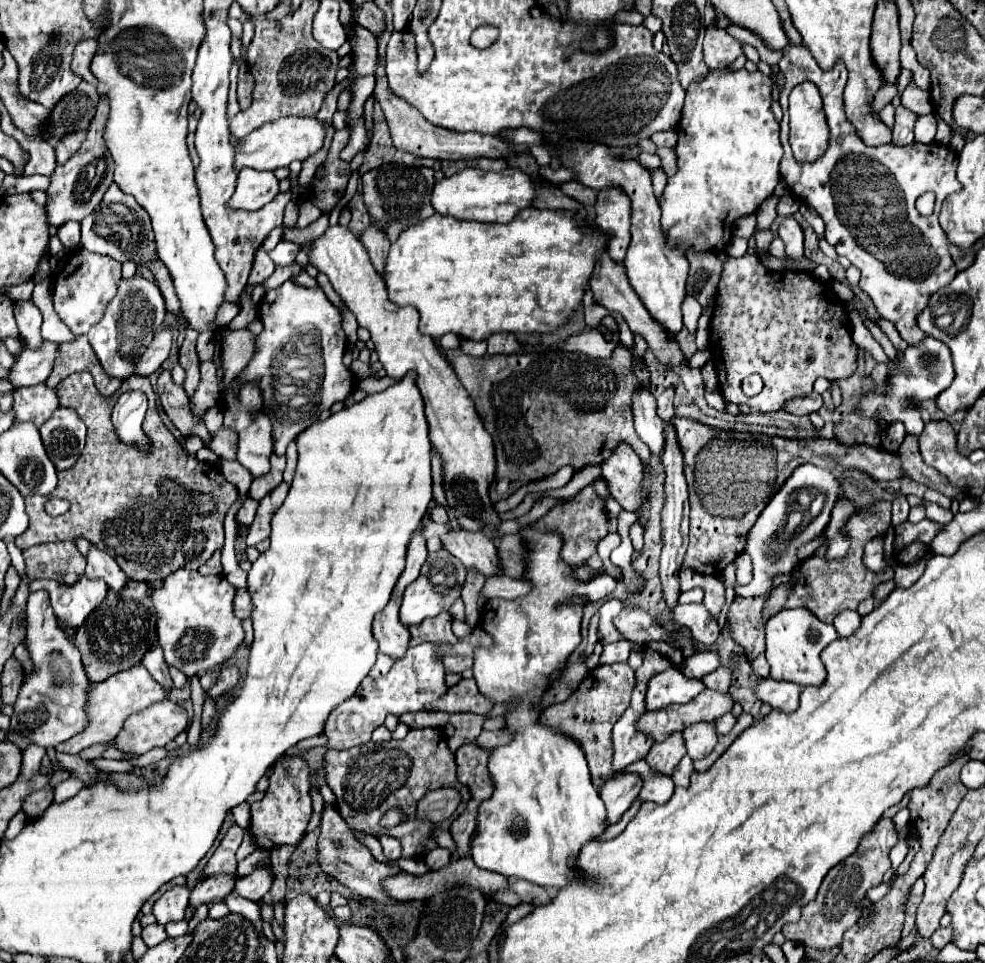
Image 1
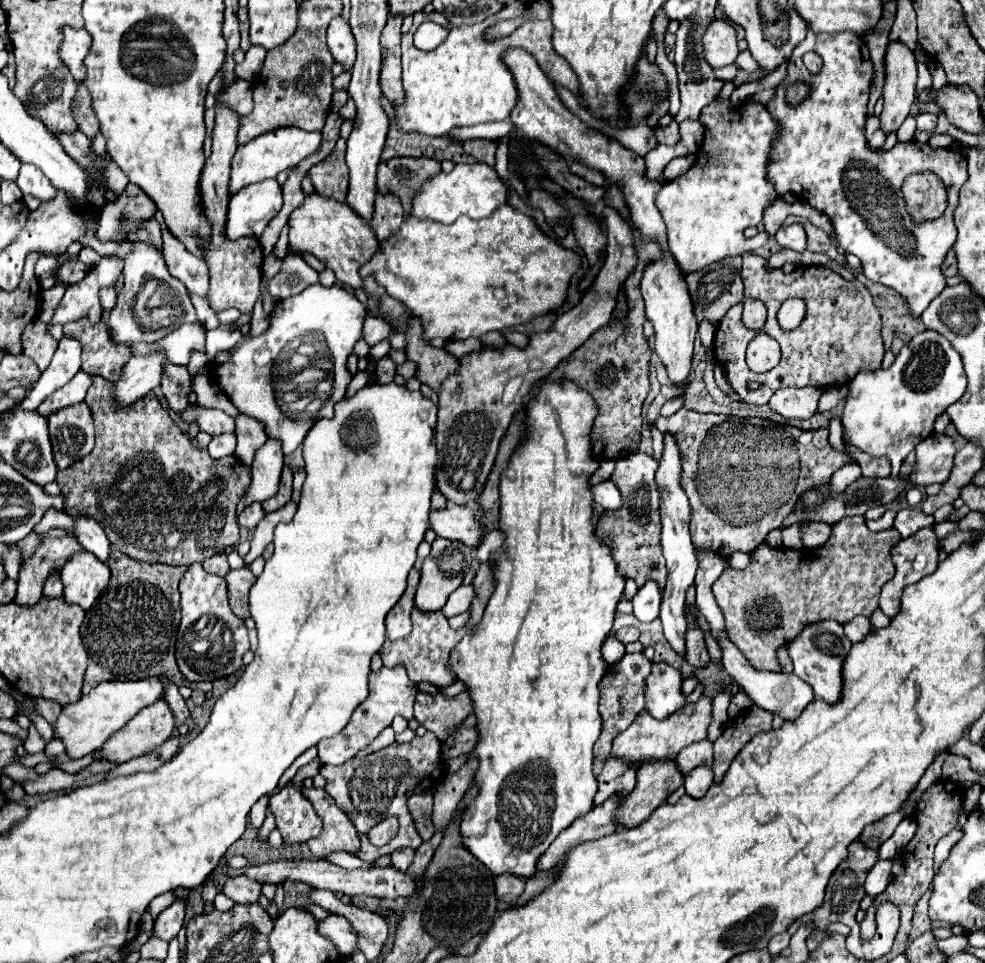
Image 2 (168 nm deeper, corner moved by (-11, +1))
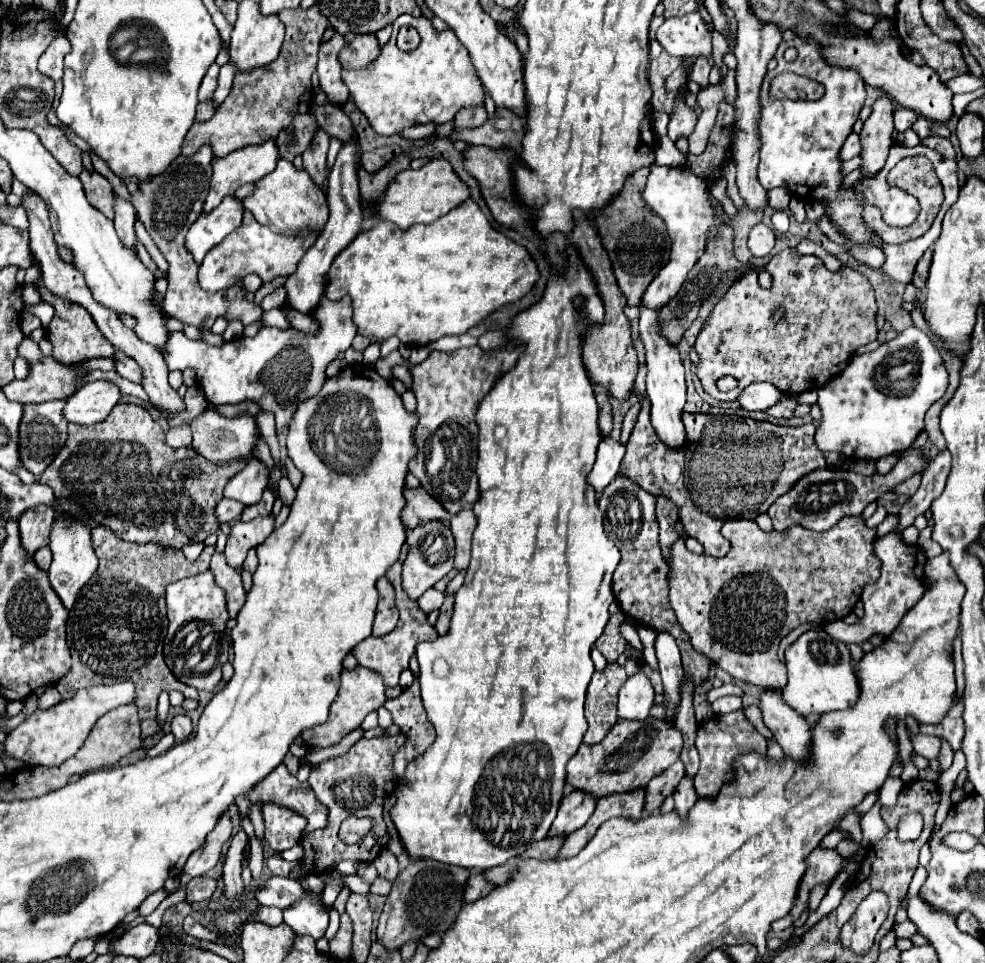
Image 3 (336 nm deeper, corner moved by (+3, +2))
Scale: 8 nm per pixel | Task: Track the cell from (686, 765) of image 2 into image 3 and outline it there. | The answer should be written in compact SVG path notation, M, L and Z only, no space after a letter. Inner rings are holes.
M680 758L666 772L654 776L654 780L650 780L650 784L646 786L646 808L650 812L658 810L662 800L674 792L682 776L684 776L684 764Z

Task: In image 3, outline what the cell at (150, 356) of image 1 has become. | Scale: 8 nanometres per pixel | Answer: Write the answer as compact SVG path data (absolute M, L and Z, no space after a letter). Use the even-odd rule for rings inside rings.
M98 380L94 384L86 384L80 392L68 398L64 406L64 416L68 422L78 422L92 426L106 418L110 410L120 402L122 392L118 384L108 380Z

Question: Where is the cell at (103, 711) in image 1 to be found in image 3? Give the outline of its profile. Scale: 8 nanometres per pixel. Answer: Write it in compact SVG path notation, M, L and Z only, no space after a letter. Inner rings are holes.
M118 682L110 686L98 684L98 686L82 688L76 692L74 698L62 700L52 708L36 710L34 714L30 714L26 722L22 722L18 728L14 728L8 734L8 740L4 742L4 750L6 754L34 766L60 766L62 762L66 762L76 754L76 750L84 744L84 740L88 738L90 730L94 728L100 716L104 716L106 712L122 704L130 704L134 696L136 696L136 686L132 682Z

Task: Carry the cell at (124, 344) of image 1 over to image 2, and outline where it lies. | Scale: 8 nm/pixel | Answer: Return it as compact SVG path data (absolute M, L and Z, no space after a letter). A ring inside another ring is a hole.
M134 241L132 251L124 257L124 289L118 293L116 313L108 313L108 325L116 343L132 345L136 341L152 343L166 337L172 329L180 327L182 321L196 323L196 311L188 297L188 289L182 281L174 279L166 265L162 253L152 243Z

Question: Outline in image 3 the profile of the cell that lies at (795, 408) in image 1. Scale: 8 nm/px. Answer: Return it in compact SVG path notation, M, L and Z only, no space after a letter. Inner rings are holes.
M756 382L756 384L750 384L740 394L738 402L744 410L768 410L782 398L784 398L784 394L778 392L778 388L772 388L770 382Z

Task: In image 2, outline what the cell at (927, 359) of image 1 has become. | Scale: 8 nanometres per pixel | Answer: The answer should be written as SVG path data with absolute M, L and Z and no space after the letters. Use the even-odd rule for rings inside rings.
M922 331L902 347L894 363L888 369L860 371L848 385L848 395L842 411L842 429L846 445L854 445L872 457L886 457L892 463L892 475L900 473L900 465L914 447L932 435L934 419L946 411L948 405L956 403L966 391L966 375L960 353L950 345L946 337L936 331Z

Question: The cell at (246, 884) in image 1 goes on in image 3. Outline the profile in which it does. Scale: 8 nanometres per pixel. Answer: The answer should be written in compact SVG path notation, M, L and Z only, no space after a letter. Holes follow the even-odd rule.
M200 876L194 878L186 884L186 902L204 902L210 900L212 892L216 890L218 880L210 878L210 876Z

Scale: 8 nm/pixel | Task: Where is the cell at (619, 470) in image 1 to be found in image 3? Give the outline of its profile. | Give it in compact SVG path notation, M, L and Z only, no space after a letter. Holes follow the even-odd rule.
M618 474L602 492L598 508L604 514L604 530L612 542L616 542L622 560L614 572L614 596L620 608L632 616L636 622L670 632L680 648L684 670L692 676L694 684L700 684L708 676L710 660L696 652L690 644L690 636L680 628L668 598L668 564L662 558L658 544L658 520L656 520L656 496L642 490L628 476Z

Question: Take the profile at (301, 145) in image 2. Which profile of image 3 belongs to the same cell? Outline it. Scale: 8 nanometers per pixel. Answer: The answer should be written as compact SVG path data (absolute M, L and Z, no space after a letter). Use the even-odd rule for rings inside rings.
M266 140L266 144L252 144L250 148L238 148L230 156L214 158L214 176L210 182L210 192L204 202L204 212L214 210L224 196L234 194L242 184L256 182L274 170L280 152L276 150L276 140Z

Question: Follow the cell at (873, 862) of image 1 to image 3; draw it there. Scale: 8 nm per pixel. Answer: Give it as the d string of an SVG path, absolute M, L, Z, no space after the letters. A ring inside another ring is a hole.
M818 846L810 856L808 856L808 870L800 882L798 888L798 898L794 908L780 920L776 920L772 924L772 930L786 930L788 926L792 926L802 912L808 910L808 898L814 886L818 884L830 884L832 878L838 874L838 870L842 868L844 858L834 850L834 848L822 848Z

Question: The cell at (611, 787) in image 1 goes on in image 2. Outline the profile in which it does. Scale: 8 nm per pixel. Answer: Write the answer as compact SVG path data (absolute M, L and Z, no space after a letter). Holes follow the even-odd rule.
M606 801L604 805L588 811L584 817L578 817L568 829L560 833L560 837L556 837L556 841L548 847L544 857L538 859L536 871L550 871L564 857L568 849L584 841L600 839L618 831L618 827L614 825L614 813L618 805L620 805L618 801Z

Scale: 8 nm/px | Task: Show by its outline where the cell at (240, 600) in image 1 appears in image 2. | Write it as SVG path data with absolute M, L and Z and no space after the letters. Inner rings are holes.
M248 565L240 567L240 569L230 569L230 573L226 575L228 581L228 601L232 611L240 617L240 619L248 619L248 591L254 583L254 575L250 571Z

